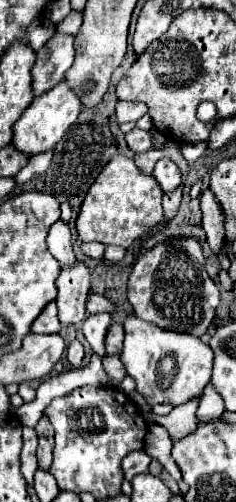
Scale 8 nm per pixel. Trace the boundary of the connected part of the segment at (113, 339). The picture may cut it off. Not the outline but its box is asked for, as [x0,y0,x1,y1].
[106,323,124,355]

